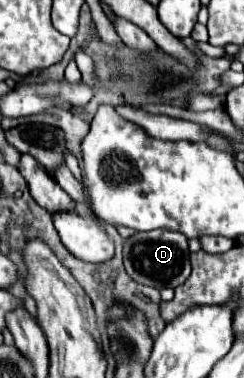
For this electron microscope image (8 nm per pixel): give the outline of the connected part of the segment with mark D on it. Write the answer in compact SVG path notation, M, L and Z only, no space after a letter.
M152 230L152 232L136 232L128 240L124 240L124 266L130 278L134 278L140 284L152 286L152 288L176 288L186 282L190 276L190 250L188 240L182 234L172 234L164 230Z

